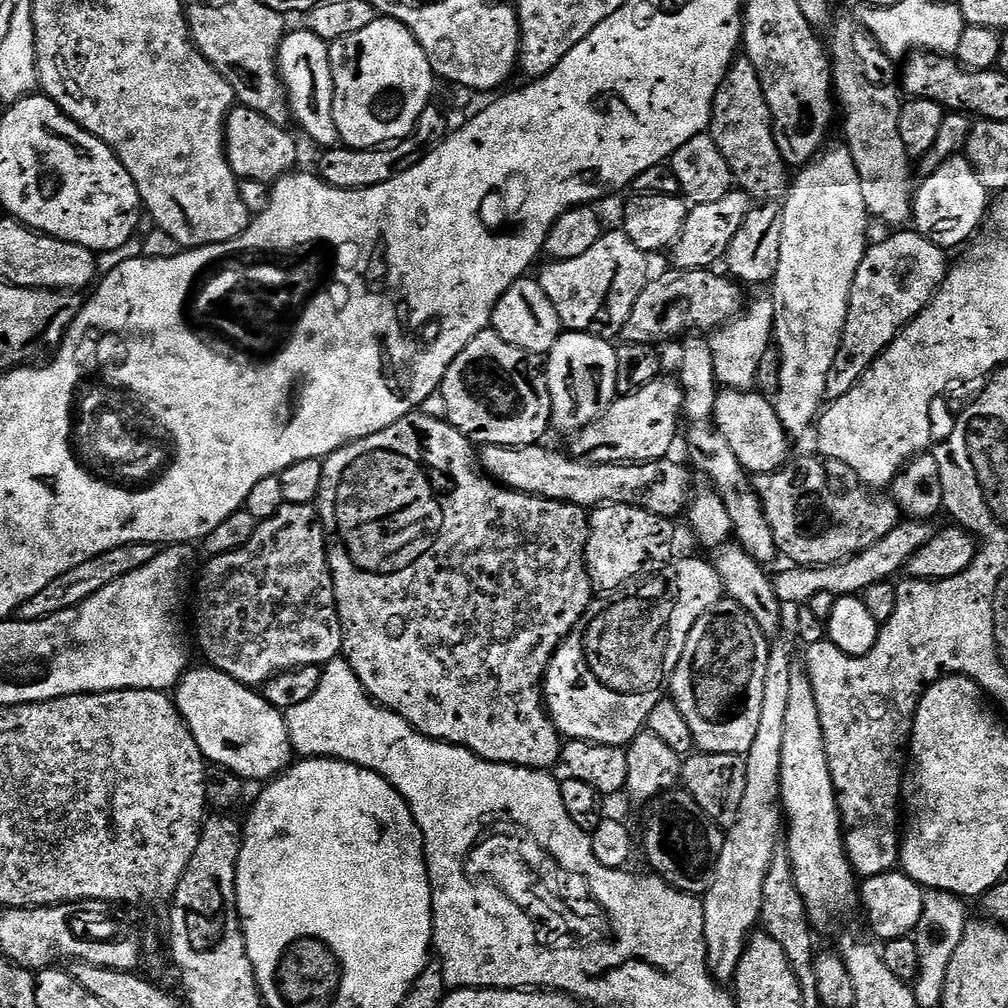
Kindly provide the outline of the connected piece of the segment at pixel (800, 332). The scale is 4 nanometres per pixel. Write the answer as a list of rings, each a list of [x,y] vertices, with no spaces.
[[[846,146],[839,147],[832,149],[829,147],[827,150],[821,151],[816,159],[811,160],[809,164],[803,165],[797,171],[800,172],[797,176],[795,173],[794,179],[791,181],[790,187],[782,201],[782,250],[778,250],[776,279],[771,281],[770,284],[770,289],[772,288],[770,299],[774,306],[774,347],[780,352],[780,377],[778,378],[778,390],[774,397],[774,403],[778,414],[778,422],[782,422],[782,426],[787,430],[789,437],[792,438],[802,435],[807,428],[809,431],[815,425],[822,411],[822,405],[826,400],[826,382],[828,381],[830,370],[834,366],[834,358],[838,358],[838,350],[840,349],[842,334],[846,326],[846,314],[848,313],[848,303],[850,302],[850,294],[854,286],[854,274],[858,274],[858,266],[862,262],[865,252],[870,247],[870,239],[868,240],[870,217],[866,206],[866,198],[862,198],[862,182],[858,178],[858,170],[854,166],[854,158],[850,158],[850,150]]]

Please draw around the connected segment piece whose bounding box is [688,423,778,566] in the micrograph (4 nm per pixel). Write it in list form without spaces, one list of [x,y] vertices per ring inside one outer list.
[[[707,423],[692,424],[688,432],[688,456],[701,468],[708,472],[708,476],[713,480],[714,490],[723,498],[727,513],[730,514],[730,522],[734,529],[735,543],[740,545],[754,562],[765,566],[771,566],[778,560],[778,549],[774,542],[774,530],[766,522],[764,517],[764,507],[757,495],[750,474],[740,463],[738,458],[734,458],[734,450],[726,442],[726,438],[717,432],[715,427]]]

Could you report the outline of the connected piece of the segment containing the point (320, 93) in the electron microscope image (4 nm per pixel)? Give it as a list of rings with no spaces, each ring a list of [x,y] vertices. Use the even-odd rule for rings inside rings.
[[[306,30],[289,31],[280,44],[278,63],[280,77],[288,89],[288,105],[292,107],[292,119],[321,149],[327,150],[340,140],[338,130],[334,126],[334,110],[332,95],[332,63],[328,53],[329,45],[322,38],[310,34]]]

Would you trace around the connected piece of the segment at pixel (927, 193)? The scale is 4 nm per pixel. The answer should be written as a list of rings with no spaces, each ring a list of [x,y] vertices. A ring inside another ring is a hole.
[[[963,155],[954,156],[951,160],[946,161],[941,168],[934,170],[934,174],[923,177],[919,182],[921,184],[918,184],[912,197],[912,220],[915,231],[945,250],[956,248],[959,244],[965,243],[964,245],[967,245],[977,235],[975,232],[982,228],[990,207],[988,188],[982,186],[978,174],[972,169],[971,162]]]

